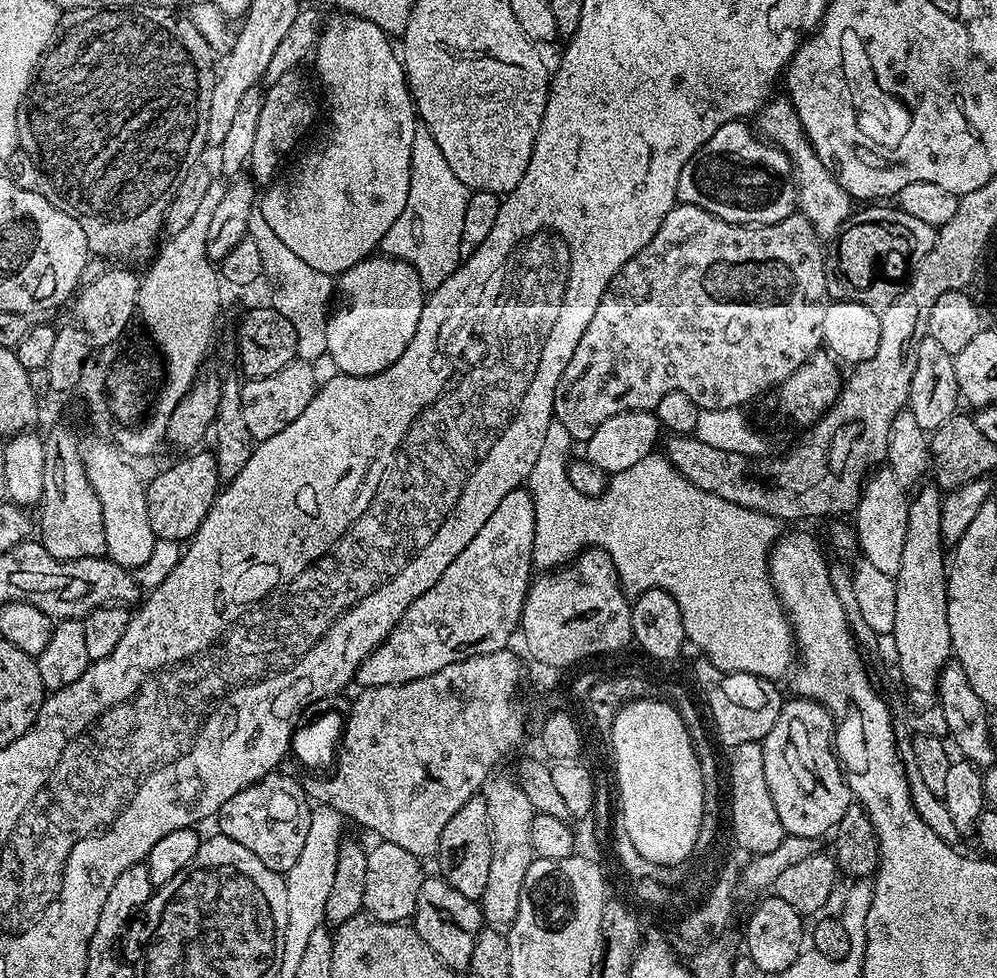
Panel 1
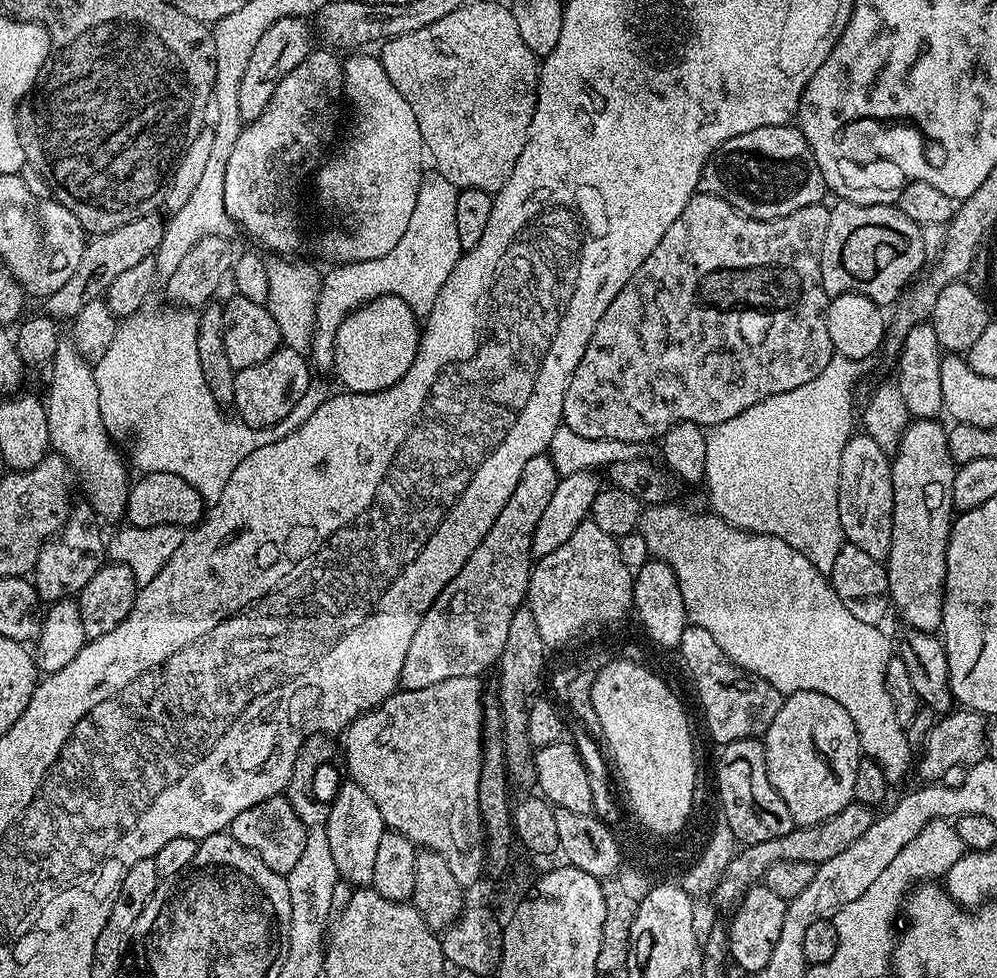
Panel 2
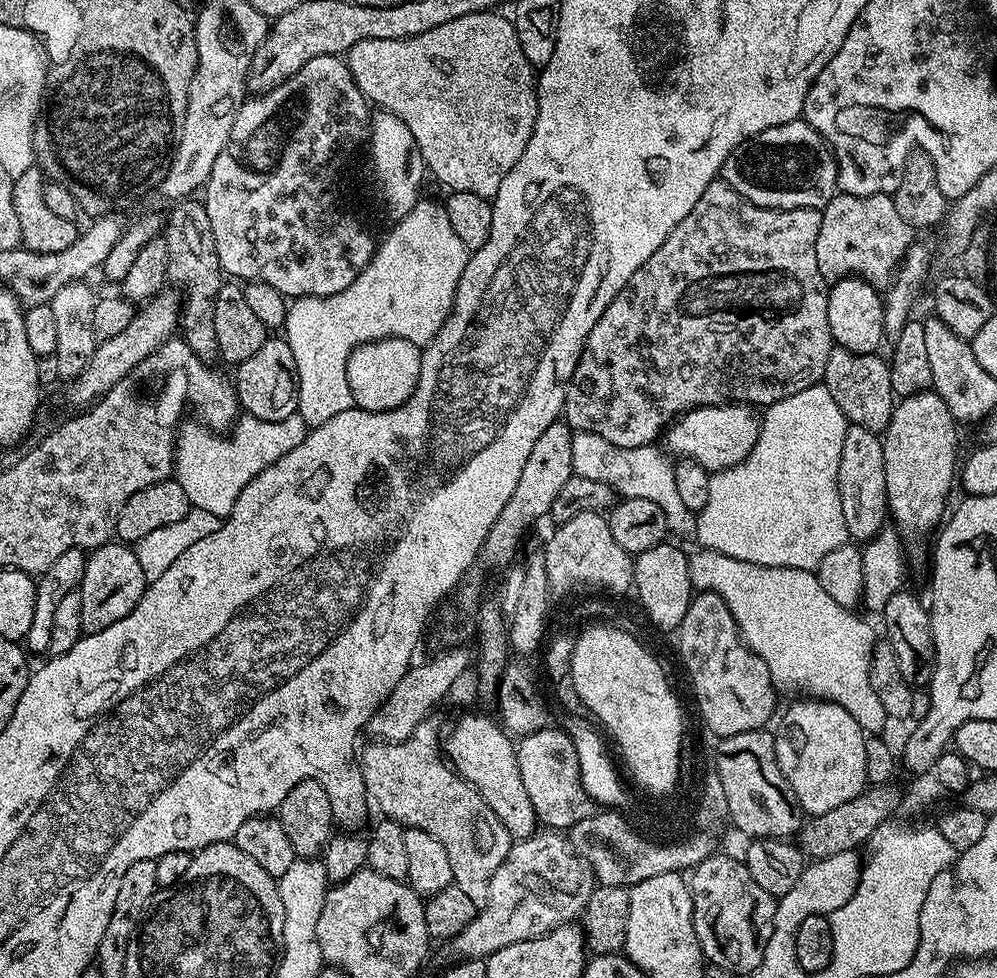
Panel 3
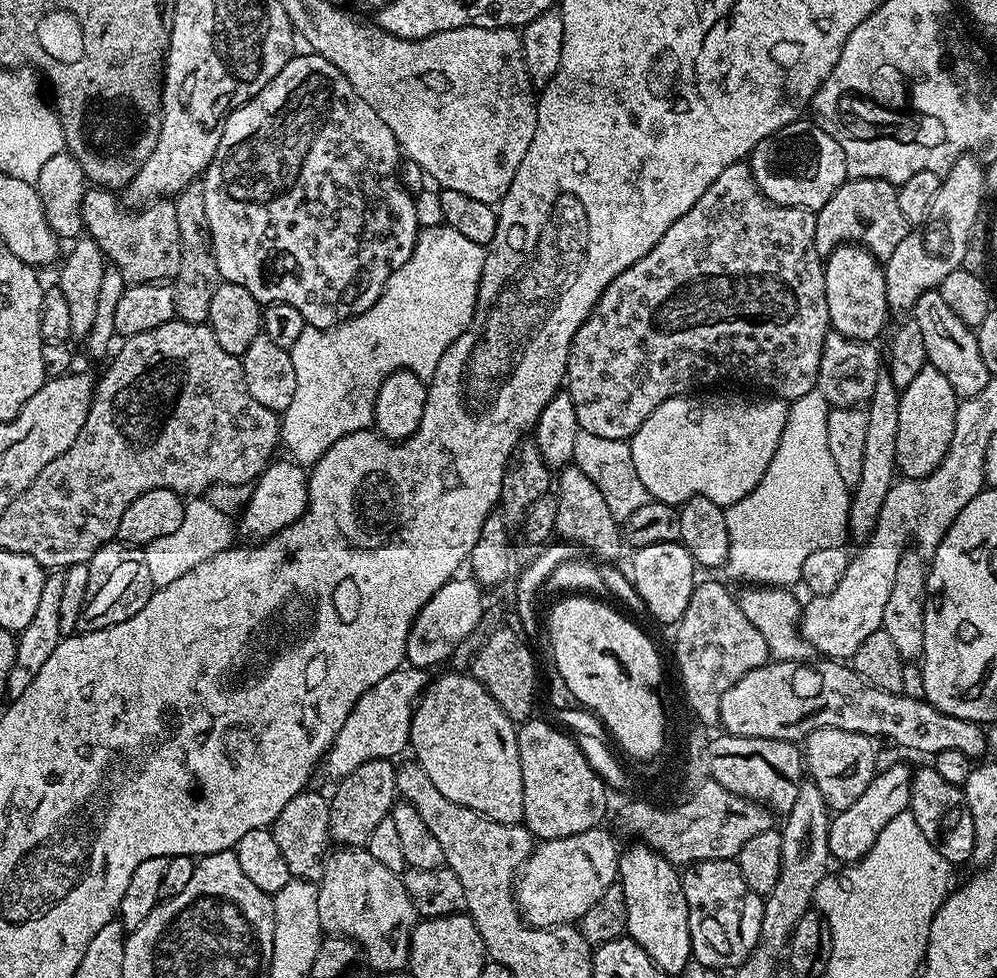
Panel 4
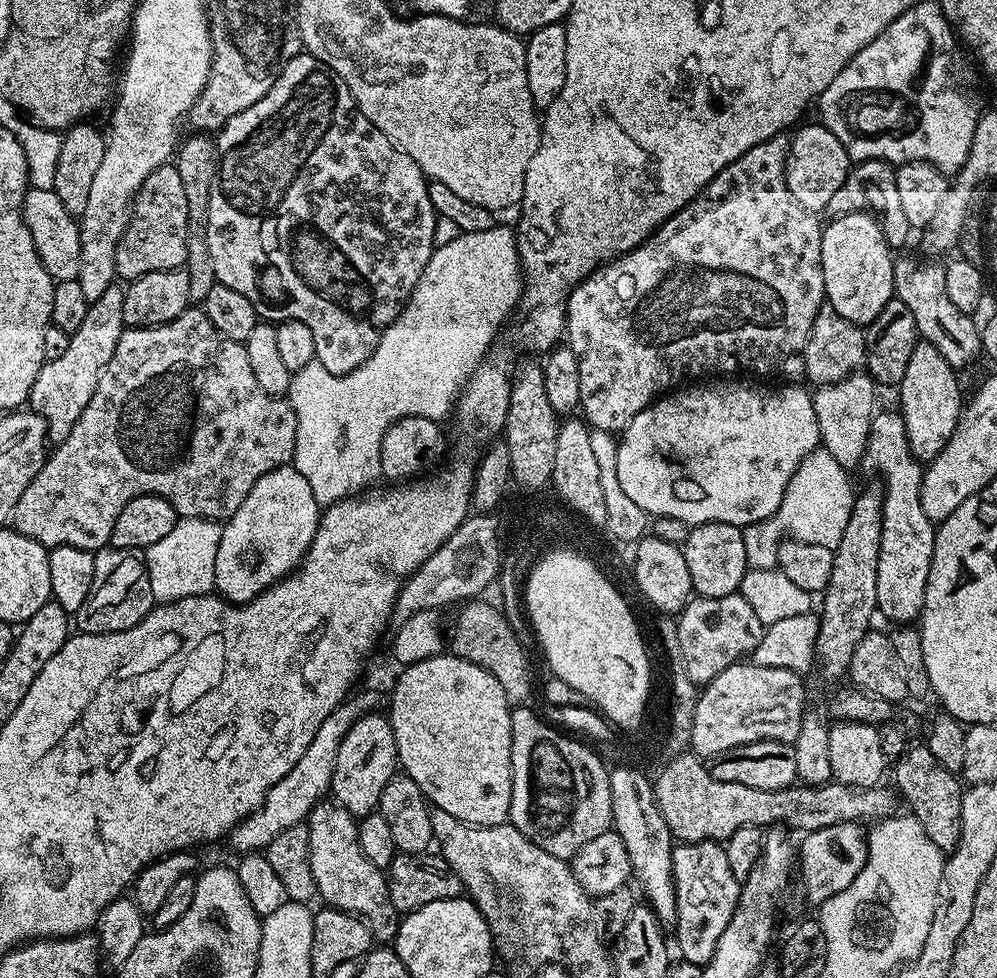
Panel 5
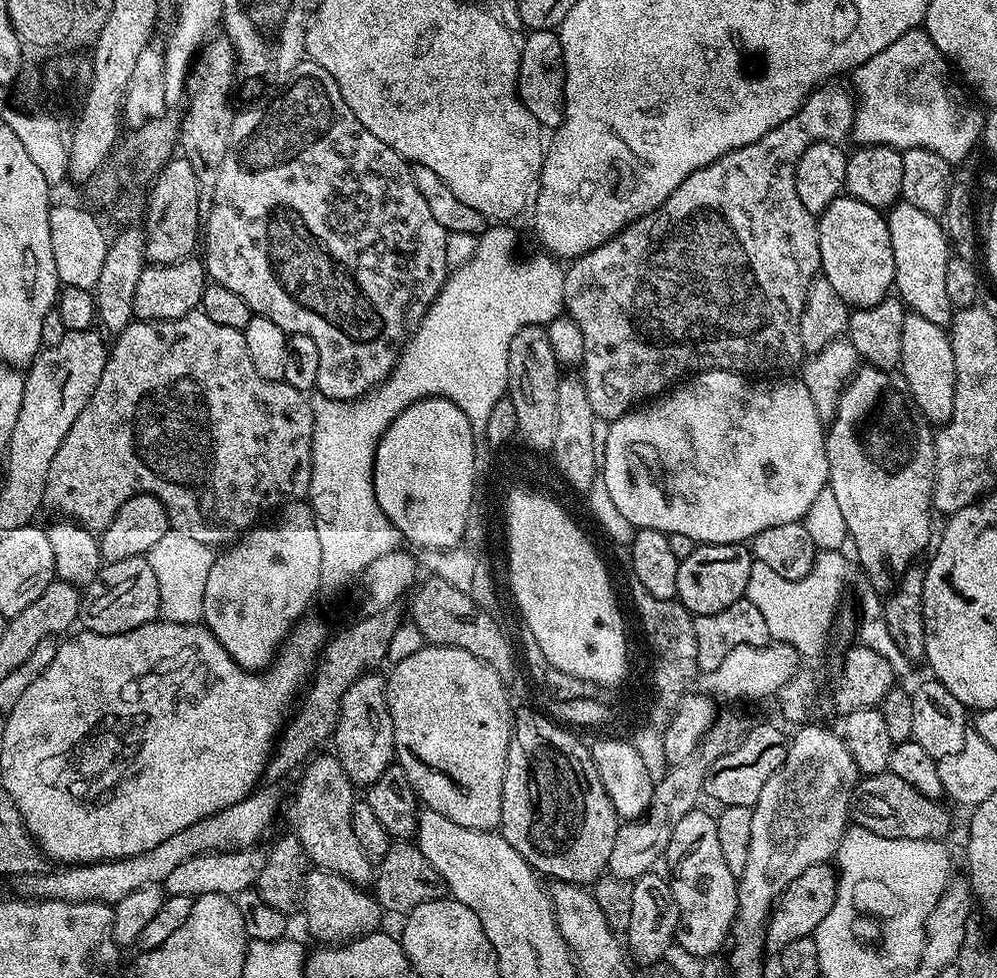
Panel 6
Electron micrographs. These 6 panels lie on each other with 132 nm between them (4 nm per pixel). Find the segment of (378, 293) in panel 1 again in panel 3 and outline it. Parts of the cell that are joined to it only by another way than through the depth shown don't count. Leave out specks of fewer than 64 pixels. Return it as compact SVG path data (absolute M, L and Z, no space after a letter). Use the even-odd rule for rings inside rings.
M386 337L358 345L345 364L355 407L371 412L389 412L405 404L418 386L420 353L417 344L406 338Z

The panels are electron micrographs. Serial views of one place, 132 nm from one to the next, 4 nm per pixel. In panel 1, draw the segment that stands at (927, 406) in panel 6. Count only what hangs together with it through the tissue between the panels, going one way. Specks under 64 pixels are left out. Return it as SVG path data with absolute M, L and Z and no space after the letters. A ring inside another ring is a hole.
M935 486L929 488L921 487L920 493L917 496L911 497L908 506L908 521L906 522L906 546L902 546L902 566L896 575L896 589L898 590L898 599L896 600L896 616L894 618L894 630L890 637L890 643L896 647L896 664L900 667L900 676L904 679L904 684L908 688L913 688L916 692L935 693L936 683L940 677L940 671L944 669L950 657L953 655L952 639L950 638L950 618L948 617L948 568L946 567L946 545L943 538L940 536L942 530L942 492L941 489Z

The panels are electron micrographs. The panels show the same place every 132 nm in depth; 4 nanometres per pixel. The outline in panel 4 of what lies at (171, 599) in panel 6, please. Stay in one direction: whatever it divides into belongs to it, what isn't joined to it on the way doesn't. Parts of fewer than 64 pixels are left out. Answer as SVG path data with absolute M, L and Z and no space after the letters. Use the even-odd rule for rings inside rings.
M199 496L189 499L184 506L182 526L171 534L156 538L145 545L144 557L149 567L150 578L155 587L169 585L194 566L208 561L216 553L233 545L236 538L236 524L233 517L216 508L207 498Z

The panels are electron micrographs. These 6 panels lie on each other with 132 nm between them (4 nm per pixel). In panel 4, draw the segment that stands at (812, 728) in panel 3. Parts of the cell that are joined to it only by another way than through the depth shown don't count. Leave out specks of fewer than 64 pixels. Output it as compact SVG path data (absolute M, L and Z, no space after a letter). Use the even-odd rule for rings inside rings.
M823 728L804 737L802 755L807 775L816 783L818 790L822 790L822 798L829 809L839 810L862 798L866 786L870 786L877 774L874 766L877 749L873 737L850 730Z

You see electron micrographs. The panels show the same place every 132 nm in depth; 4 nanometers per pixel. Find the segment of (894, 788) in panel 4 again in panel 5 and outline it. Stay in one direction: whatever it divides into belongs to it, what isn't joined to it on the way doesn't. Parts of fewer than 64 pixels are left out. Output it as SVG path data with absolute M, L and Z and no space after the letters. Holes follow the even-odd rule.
M838 822L834 826L826 826L822 830L814 830L807 833L803 837L804 841L798 844L798 880L804 883L804 896L813 906L825 904L830 898L834 898L834 894L838 894L842 890L846 890L846 886L850 886L850 882L854 882L854 878L858 878L858 874L862 874L862 866L866 866L866 858L868 857L868 832L863 823L855 824L854 822Z

